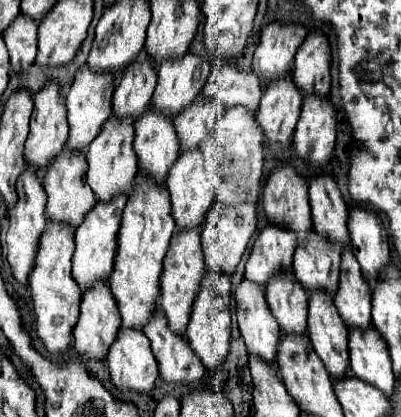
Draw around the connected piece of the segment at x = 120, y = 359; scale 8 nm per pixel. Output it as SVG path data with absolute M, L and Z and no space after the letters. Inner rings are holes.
M120 327L116 343L108 349L108 367L112 383L118 389L150 391L158 377L158 365L150 349L150 341L142 331Z

